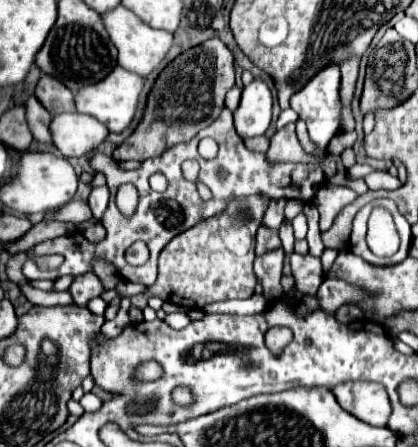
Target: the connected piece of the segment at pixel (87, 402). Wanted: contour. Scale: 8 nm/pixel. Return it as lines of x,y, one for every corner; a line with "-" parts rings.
84,393
84,397
80,399
80,405
84,407
84,411
96,411
102,405
102,399
96,397
94,393

